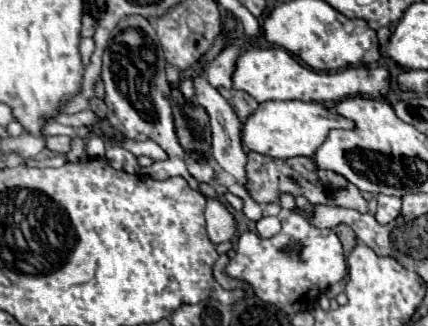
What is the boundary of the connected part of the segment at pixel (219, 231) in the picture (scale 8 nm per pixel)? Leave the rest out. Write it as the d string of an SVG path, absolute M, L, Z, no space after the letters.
M208 197L208 209L206 209L206 231L210 241L224 243L230 241L236 235L236 219L228 205L224 205L220 199Z

